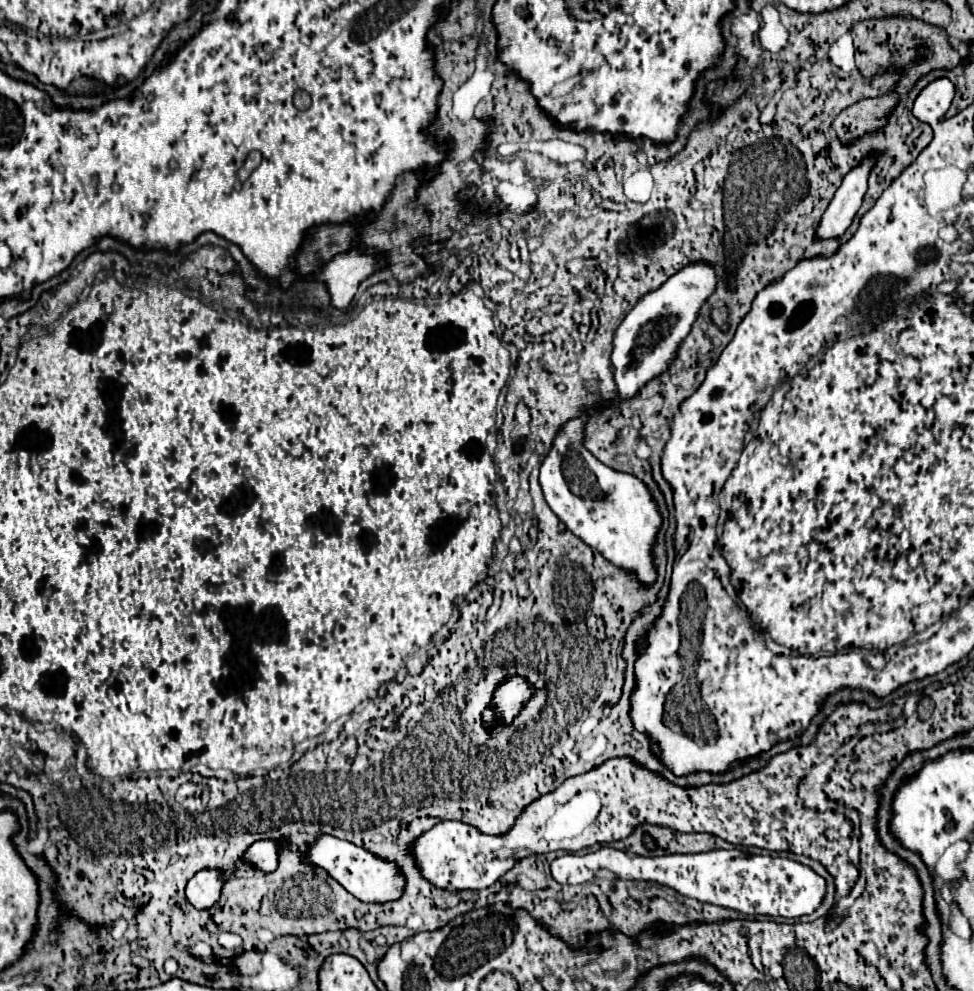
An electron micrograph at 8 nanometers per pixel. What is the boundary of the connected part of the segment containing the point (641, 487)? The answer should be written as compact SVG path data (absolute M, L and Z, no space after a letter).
M586 416L566 422L542 462L540 484L544 498L572 534L598 550L614 566L634 574L642 586L652 586L658 578L652 548L662 526L658 504L640 478L608 468L586 450L584 422Z

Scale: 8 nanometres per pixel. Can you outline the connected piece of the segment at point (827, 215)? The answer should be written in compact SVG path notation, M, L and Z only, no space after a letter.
M868 156L864 158L856 168L852 168L846 176L838 192L834 194L830 206L826 208L818 228L816 228L816 238L818 240L828 240L828 238L840 238L852 224L856 212L862 206L862 198L868 190L868 174L870 168L874 166L874 158Z

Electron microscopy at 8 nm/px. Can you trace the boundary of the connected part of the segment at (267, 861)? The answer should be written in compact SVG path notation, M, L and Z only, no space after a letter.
M276 840L254 842L248 848L244 860L252 862L254 868L258 868L260 872L272 872L278 866L278 848L280 848L280 844Z

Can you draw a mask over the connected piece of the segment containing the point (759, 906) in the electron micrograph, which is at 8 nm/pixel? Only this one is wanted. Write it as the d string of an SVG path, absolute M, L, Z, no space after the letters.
M602 846L584 856L566 854L556 858L552 876L560 884L584 884L596 876L598 870L610 870L622 880L652 882L676 890L682 896L696 898L698 902L716 904L724 908L738 910L742 914L766 914L798 918L812 914L824 894L826 882L812 868L798 864L788 858L774 856L754 856L742 850L710 850L702 854L668 854L668 856L630 856L622 850Z

